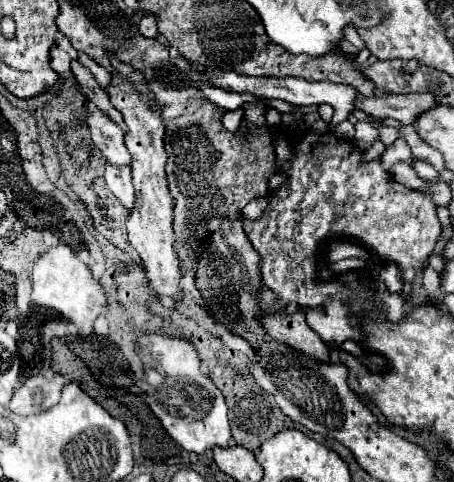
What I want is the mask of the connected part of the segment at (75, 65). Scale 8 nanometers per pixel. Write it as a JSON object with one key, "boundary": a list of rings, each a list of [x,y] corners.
{"boundary":[[[72,60],[72,62],[70,62],[70,68],[72,68],[72,74],[74,74],[74,78],[76,78],[76,84],[78,84],[78,88],[84,92],[84,96],[86,96],[92,104],[96,104],[104,114],[108,114],[122,130],[126,130],[124,120],[122,120],[122,114],[110,104],[108,92],[98,86],[98,82],[96,82],[96,78],[90,74],[90,70],[84,68],[78,60]]]}

